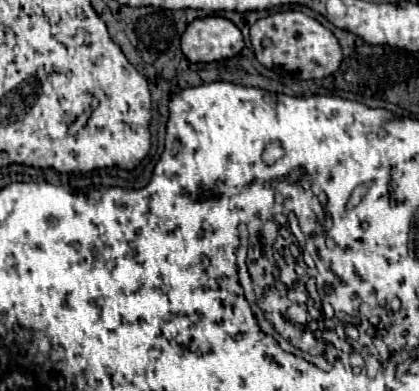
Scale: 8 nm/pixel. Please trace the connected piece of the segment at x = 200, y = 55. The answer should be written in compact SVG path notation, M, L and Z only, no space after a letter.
M224 17L192 21L182 33L182 53L194 63L212 63L236 57L244 47L240 29Z

